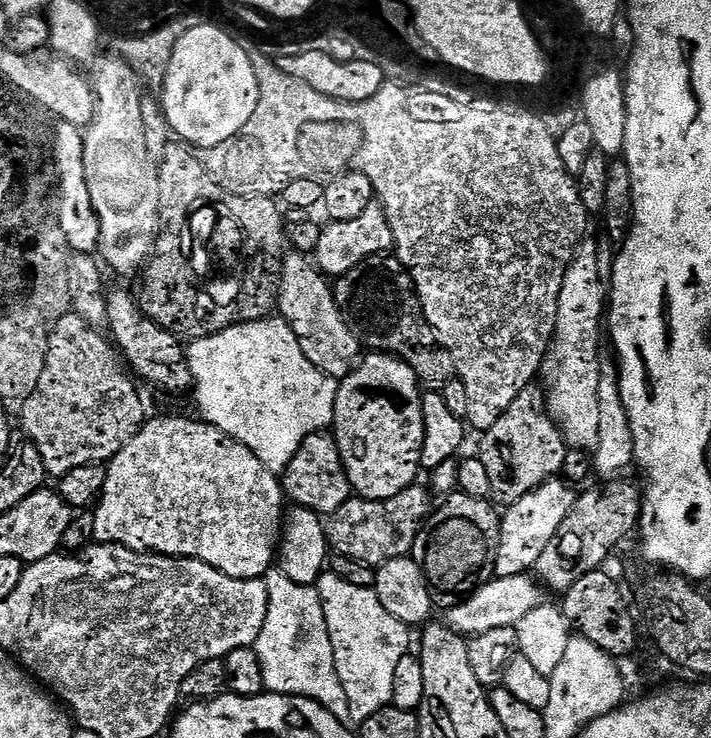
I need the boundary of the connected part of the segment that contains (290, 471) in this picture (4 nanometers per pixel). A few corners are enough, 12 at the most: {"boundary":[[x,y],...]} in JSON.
{"boundary":[[308,435],[282,474],[285,497],[329,516],[351,499],[335,437]]}

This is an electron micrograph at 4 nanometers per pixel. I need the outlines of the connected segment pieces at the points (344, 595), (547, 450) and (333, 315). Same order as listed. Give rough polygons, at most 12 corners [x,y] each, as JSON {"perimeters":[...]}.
{"perimeters":[[[318,581],[334,666],[359,722],[392,704],[409,625],[375,587]],[[543,387],[483,433],[478,458],[504,506],[569,459]],[[300,252],[278,276],[279,315],[327,376],[356,367],[362,345],[334,288]]]}

